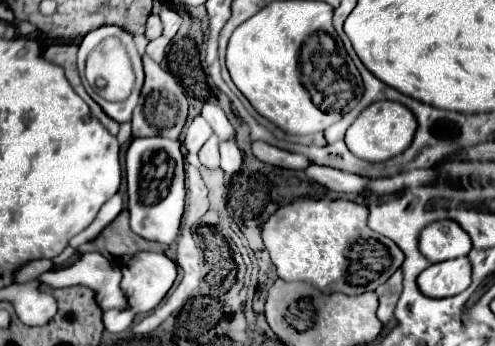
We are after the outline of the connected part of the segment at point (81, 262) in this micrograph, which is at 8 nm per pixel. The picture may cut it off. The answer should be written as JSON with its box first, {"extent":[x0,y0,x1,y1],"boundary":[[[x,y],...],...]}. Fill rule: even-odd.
{"extent":[39,252,127,310],"boundary":[[[87,252],[73,266],[49,270],[41,274],[39,280],[45,280],[45,284],[53,284],[53,288],[65,288],[77,284],[87,286],[95,292],[97,304],[103,310],[127,306],[127,300],[119,288],[121,270],[113,266],[99,252]]]}

